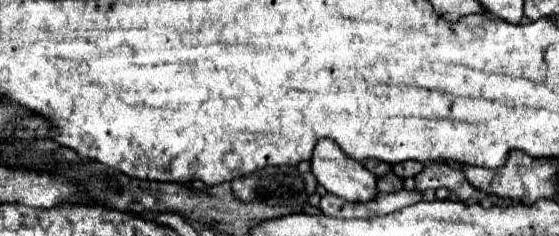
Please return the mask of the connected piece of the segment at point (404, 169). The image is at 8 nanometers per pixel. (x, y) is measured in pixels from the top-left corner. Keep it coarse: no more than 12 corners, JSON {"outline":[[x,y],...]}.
{"outline":[[404,161],[394,165],[398,177],[416,177],[422,171],[420,161]]}

